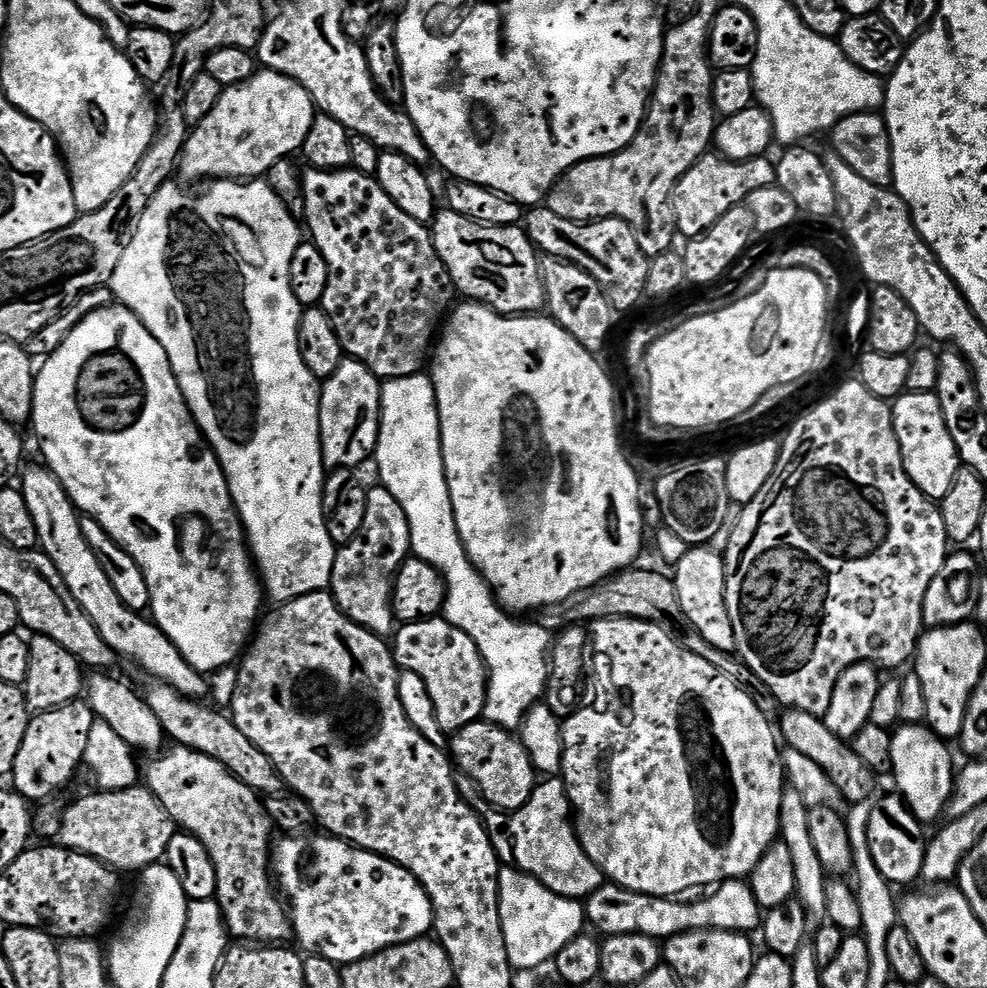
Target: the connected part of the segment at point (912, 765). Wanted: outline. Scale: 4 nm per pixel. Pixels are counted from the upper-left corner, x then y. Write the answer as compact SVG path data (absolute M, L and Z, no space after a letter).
M904 724L892 732L891 775L896 775L899 795L903 796L908 809L925 826L935 825L935 820L945 815L952 798L954 767L948 748L949 745L924 724Z

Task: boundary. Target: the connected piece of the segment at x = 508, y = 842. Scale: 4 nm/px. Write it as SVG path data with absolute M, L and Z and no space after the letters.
M548 778L537 783L532 797L528 799L528 805L507 817L508 828L504 825L503 815L492 815L496 816L487 817L486 827L497 856L507 857L509 848L512 851L511 863L527 876L533 876L538 882L542 882L554 894L586 898L605 883L604 873L588 857L586 850L582 850L576 836L573 821L570 819L568 791L564 788L563 779Z

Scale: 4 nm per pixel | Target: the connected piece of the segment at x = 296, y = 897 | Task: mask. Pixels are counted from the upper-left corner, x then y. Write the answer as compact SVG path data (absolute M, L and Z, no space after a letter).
M288 834L283 837L285 840L277 839L270 860L279 891L286 897L290 909L295 943L305 953L347 966L378 954L383 948L394 948L397 944L427 937L433 931L430 898L405 868L331 834L304 835L308 834Z

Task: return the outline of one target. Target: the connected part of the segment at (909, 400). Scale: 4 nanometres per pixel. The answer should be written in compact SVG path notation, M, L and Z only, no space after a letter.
M905 391L903 396L896 397L891 410L906 474L914 486L918 486L918 490L922 490L922 494L931 500L938 502L946 498L950 485L954 483L954 474L962 465L954 446L954 438L950 438L950 430L946 430L946 418L936 393Z

